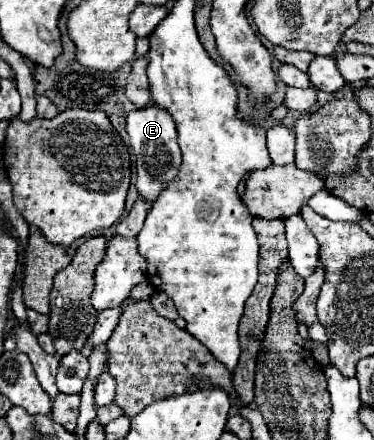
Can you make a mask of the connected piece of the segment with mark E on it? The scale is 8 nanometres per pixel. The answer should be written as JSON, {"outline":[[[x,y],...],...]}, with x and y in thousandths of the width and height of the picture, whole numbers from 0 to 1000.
{"outline":[[[398,239],[382,248],[361,248],[340,261],[340,302],[350,311],[350,330],[356,330],[361,357],[366,357],[366,434],[398,461],[409,461],[420,452],[436,416],[463,411],[479,389],[484,343],[473,330],[468,280],[447,252],[425,248],[420,239]]]}

